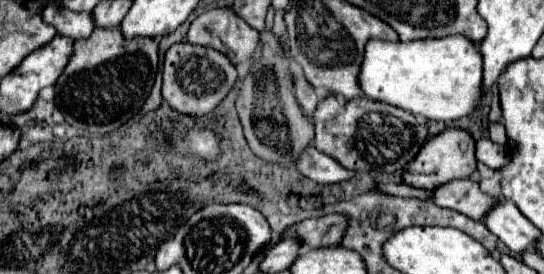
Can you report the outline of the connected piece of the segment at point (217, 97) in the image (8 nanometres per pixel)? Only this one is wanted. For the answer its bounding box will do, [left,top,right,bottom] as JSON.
[162,41,236,115]

